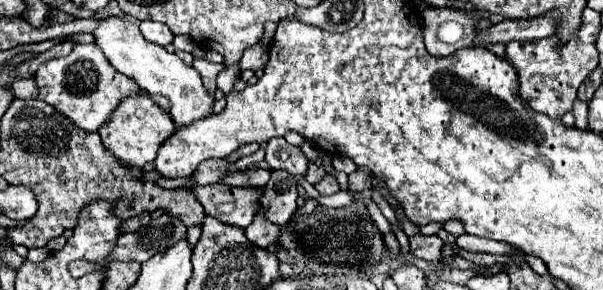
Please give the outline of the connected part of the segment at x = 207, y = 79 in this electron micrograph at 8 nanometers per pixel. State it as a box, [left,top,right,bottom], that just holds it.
[193,58,225,92]

